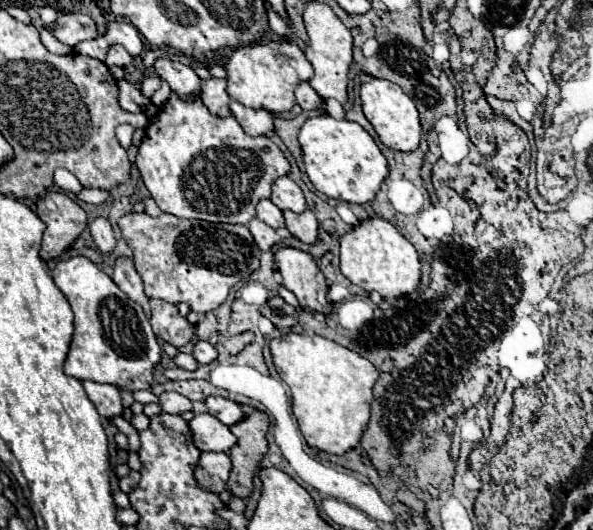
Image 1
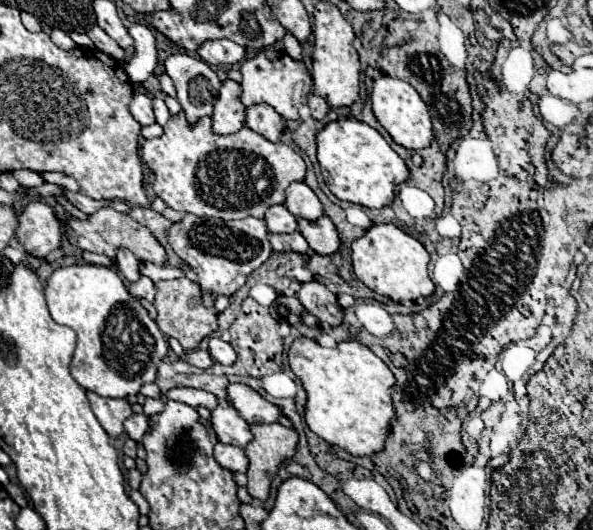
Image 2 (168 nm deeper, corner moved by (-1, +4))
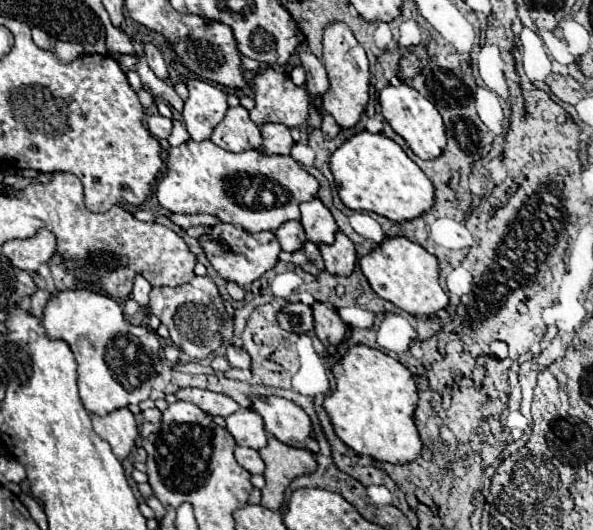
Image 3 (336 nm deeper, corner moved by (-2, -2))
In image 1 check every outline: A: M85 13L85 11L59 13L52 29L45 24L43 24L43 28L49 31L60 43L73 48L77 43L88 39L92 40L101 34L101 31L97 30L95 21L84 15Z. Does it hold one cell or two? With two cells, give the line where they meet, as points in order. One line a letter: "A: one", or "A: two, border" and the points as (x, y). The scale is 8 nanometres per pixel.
A: one

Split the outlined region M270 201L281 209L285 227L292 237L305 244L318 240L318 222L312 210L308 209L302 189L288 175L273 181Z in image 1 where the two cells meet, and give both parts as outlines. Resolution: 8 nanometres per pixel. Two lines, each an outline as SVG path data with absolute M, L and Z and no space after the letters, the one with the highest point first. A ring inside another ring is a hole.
M288 175L273 181L270 201L282 211L291 210L301 213L307 210L307 202L302 189Z
M285 210L285 227L292 233L292 237L300 239L305 244L315 243L318 240L318 222L312 210L305 210L301 213L295 213L291 210Z

